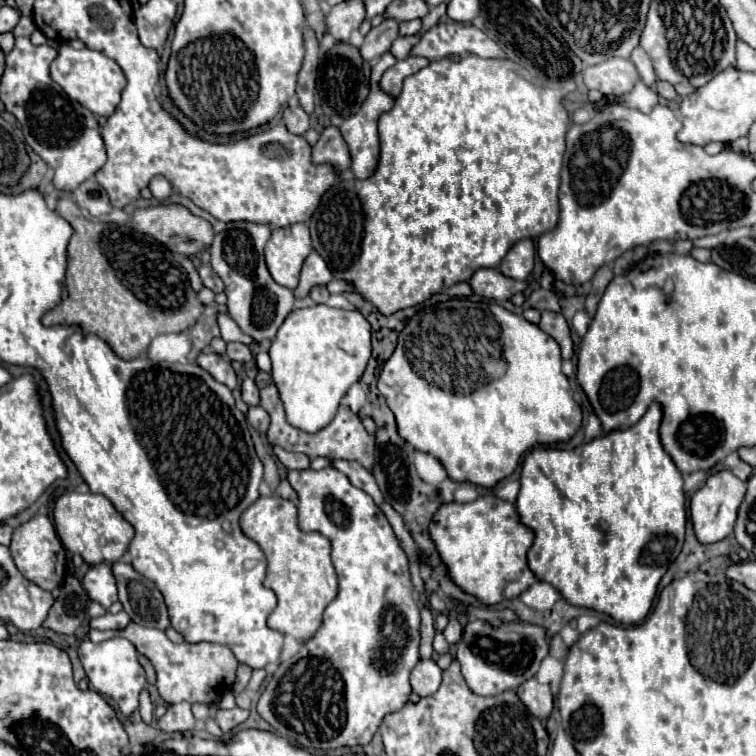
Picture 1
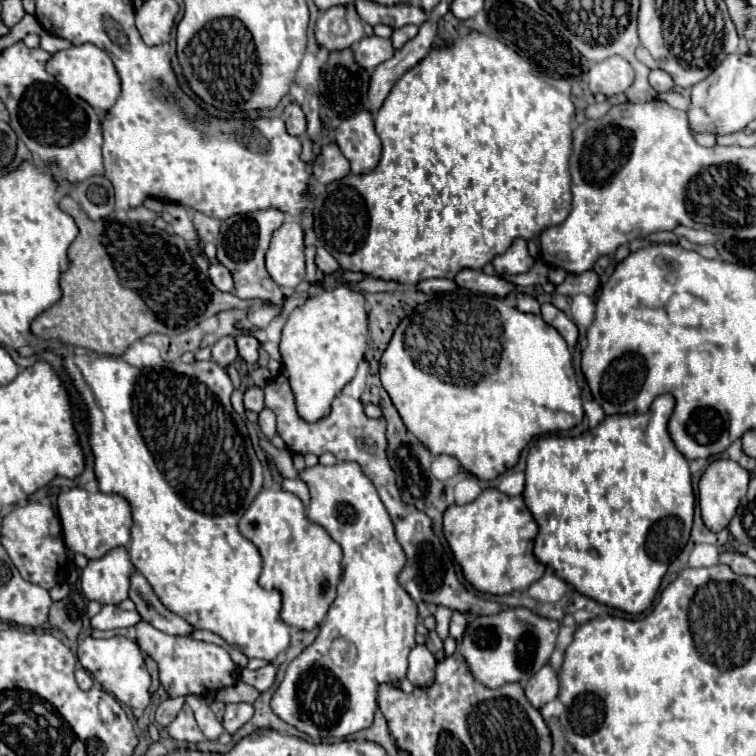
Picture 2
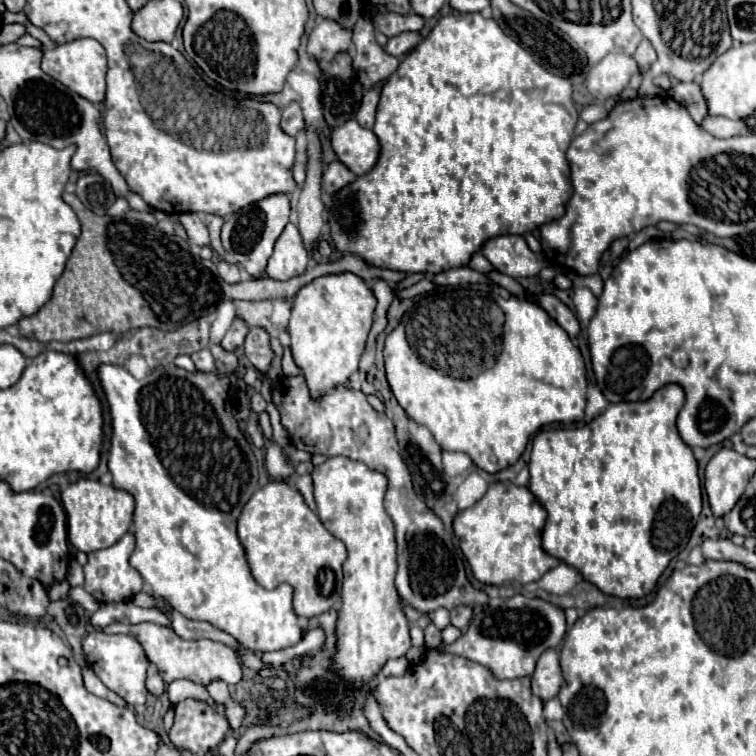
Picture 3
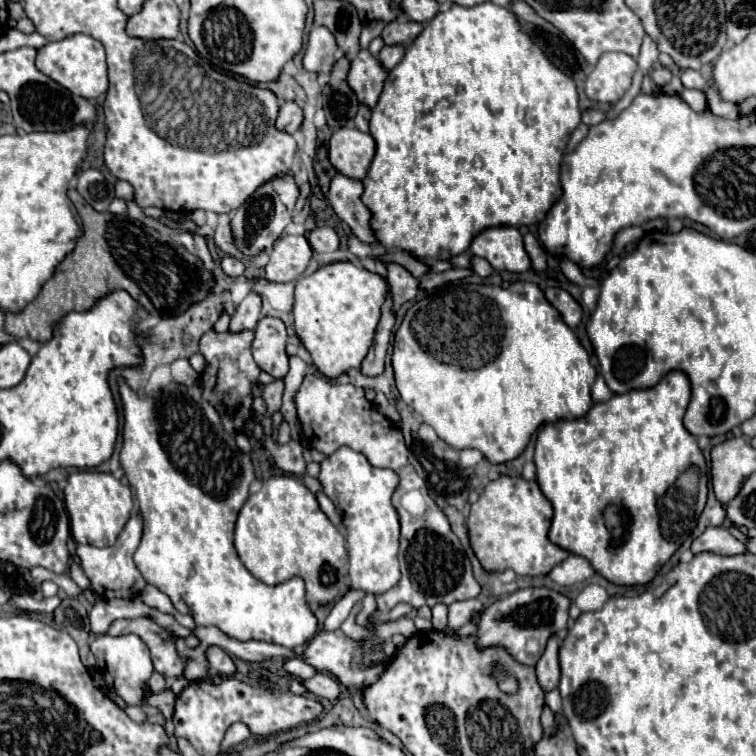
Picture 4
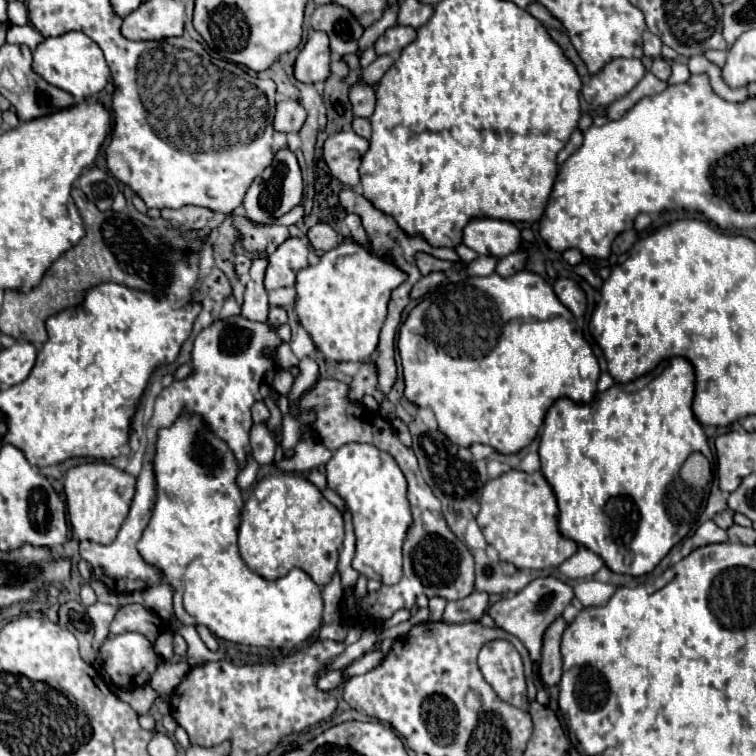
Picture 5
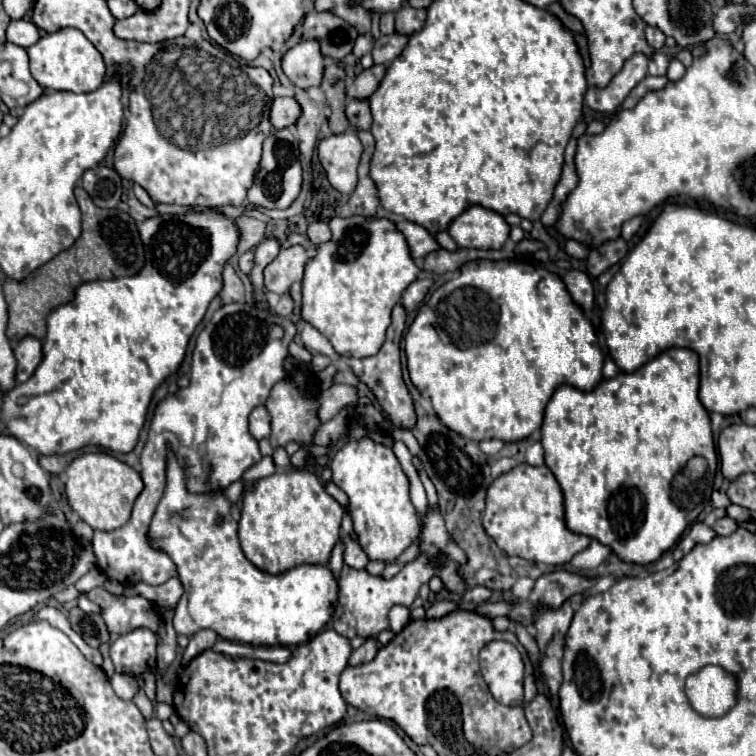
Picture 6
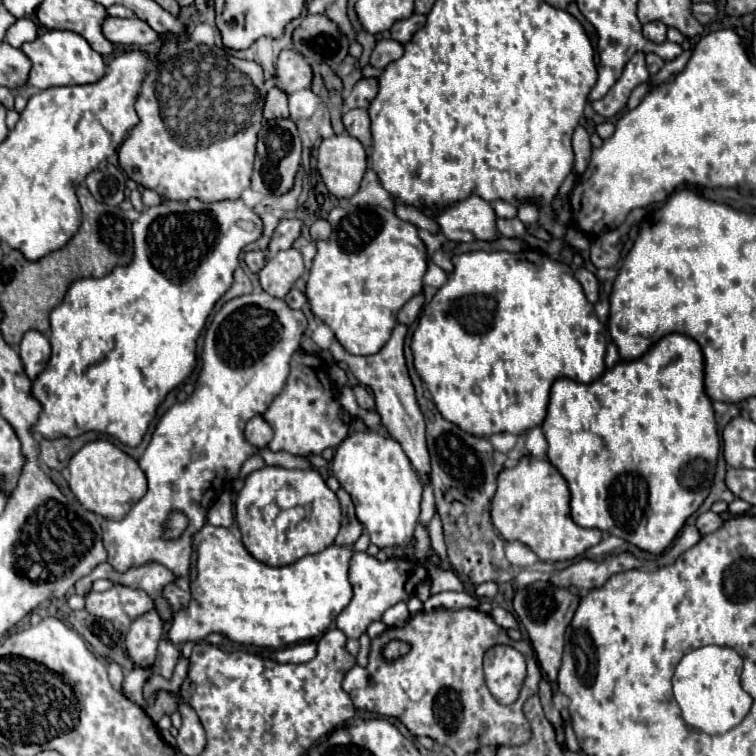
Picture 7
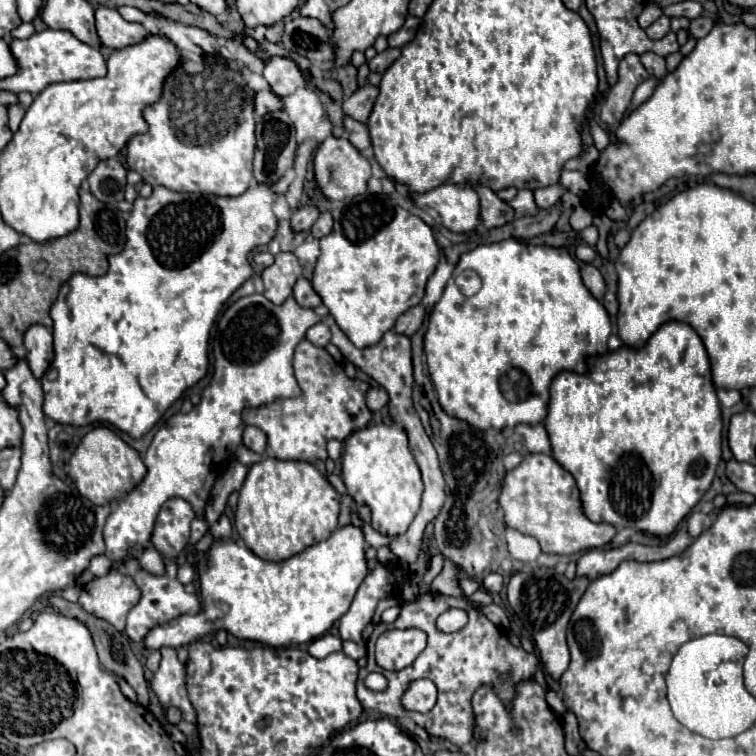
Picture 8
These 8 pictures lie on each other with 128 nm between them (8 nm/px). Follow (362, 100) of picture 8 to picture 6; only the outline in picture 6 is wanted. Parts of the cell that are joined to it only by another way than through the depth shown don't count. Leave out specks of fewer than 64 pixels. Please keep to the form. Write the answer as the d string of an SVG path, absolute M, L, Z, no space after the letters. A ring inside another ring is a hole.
M374 64L372 68L368 70L362 70L356 80L352 82L352 86L346 90L348 98L368 98L374 94L374 90L380 86L380 80L384 78L384 72L386 72L386 66L380 66L380 64Z

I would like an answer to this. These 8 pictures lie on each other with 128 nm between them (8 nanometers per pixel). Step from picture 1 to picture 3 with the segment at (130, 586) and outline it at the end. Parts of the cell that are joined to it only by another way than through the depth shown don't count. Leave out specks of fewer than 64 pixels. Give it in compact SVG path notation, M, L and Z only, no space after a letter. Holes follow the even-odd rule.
M162 610L164 614L168 614L170 622L172 622L172 630L184 638L184 640L198 640L198 638L210 638L210 640L216 640L216 642L222 642L230 648L240 648L240 644L226 632L214 628L212 624L208 622L198 622L198 620L188 620L184 618L180 612L176 610Z

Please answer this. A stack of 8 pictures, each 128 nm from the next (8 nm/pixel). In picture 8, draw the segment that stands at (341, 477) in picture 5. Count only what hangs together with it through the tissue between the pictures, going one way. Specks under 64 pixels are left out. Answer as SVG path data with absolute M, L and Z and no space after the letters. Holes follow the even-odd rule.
M374 424L356 430L342 452L342 480L356 504L366 504L372 514L372 528L386 536L400 536L414 520L420 498L422 478L416 460L408 448L406 434L396 424Z

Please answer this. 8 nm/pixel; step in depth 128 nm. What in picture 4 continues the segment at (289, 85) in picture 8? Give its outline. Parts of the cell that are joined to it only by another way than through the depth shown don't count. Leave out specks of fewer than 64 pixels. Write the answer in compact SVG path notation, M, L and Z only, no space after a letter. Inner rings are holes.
M314 26L308 36L304 54L304 68L310 72L330 72L334 66L334 52L338 50L334 34L324 26Z

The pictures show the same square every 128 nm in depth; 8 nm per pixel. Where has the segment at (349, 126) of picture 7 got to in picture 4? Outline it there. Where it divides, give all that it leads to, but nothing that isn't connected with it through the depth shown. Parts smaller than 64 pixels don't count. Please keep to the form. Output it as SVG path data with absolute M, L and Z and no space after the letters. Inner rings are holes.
M360 50L358 56L352 60L348 72L348 84L356 92L362 104L370 108L376 106L386 78L388 78L388 70L384 70L380 60L372 56L368 50Z

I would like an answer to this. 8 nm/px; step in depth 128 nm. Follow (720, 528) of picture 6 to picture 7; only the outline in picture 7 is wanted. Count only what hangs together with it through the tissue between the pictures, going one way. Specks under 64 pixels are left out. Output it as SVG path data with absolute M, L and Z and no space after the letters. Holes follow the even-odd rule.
M710 510L710 512L704 512L704 514L698 516L696 526L702 534L710 534L710 532L716 532L722 526L722 518L720 518L720 514Z

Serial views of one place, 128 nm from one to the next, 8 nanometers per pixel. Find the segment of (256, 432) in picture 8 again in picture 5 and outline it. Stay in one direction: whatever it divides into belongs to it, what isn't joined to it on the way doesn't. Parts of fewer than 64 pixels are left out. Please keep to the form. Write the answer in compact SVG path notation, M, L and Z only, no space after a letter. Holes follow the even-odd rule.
M256 402L256 404L252 406L252 420L254 420L254 424L266 422L268 418L270 418L270 412L268 412L266 404L264 404L264 402Z

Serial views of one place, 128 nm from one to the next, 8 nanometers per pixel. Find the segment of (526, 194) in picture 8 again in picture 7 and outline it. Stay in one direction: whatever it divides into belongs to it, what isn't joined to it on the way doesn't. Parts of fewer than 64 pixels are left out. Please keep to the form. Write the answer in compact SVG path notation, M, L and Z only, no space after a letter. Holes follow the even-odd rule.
M522 204L522 208L518 208L518 218L530 226L530 224L536 224L538 220L538 208L534 204Z

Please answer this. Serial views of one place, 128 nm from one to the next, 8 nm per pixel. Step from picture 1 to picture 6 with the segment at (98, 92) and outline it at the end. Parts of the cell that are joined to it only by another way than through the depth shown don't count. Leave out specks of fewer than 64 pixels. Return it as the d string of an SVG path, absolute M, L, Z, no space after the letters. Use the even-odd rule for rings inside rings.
M62 28L54 34L42 36L34 46L28 48L30 72L40 86L46 90L70 90L70 92L92 92L104 82L106 66L102 54L94 44L76 28Z

